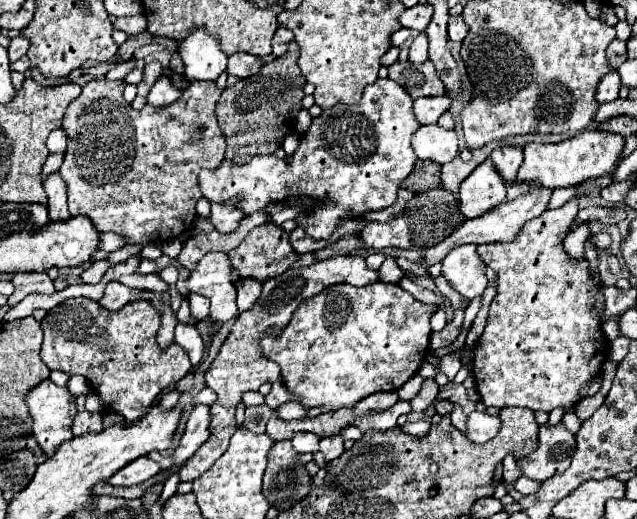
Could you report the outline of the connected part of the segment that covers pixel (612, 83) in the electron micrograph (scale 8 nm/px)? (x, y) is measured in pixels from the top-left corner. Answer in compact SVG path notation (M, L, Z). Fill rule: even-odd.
M611 71L611 73L607 73L607 77L603 77L603 81L599 81L595 99L599 103L615 101L619 97L619 87L621 87L621 77L617 71Z

